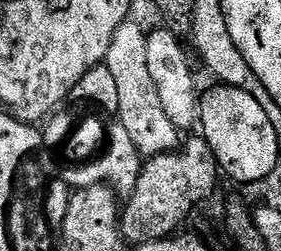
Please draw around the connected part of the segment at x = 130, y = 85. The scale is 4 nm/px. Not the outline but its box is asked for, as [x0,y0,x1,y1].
[105,21,181,157]

